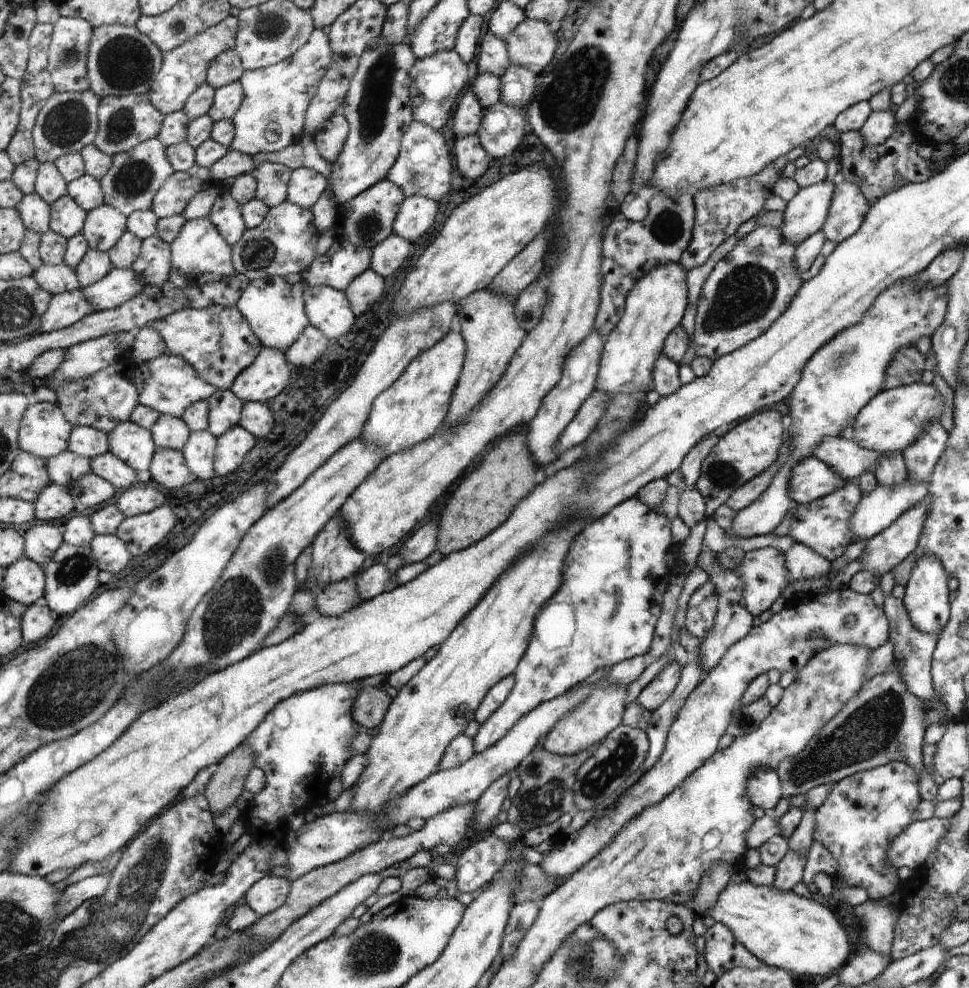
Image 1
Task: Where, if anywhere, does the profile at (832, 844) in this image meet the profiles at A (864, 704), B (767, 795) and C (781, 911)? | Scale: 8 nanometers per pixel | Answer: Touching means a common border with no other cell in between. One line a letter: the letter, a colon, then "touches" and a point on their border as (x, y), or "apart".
A: touches (884, 764)
B: apart
C: apart

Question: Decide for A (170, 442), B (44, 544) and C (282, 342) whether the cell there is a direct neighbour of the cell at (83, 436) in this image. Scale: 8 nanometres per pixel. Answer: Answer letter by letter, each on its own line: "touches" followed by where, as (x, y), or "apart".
A: apart
B: apart
C: apart

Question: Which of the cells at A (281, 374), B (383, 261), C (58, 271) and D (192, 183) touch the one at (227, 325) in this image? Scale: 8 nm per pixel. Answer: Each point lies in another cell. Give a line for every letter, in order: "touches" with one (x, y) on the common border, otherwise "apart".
A: touches (246, 367)
B: apart
C: apart
D: apart

